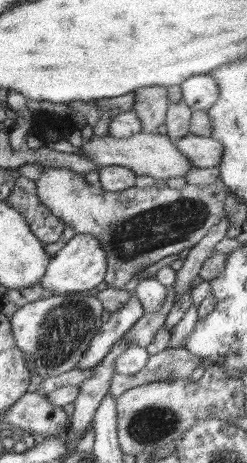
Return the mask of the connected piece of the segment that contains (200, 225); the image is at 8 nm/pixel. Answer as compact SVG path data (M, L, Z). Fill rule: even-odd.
M51 167L40 172L36 191L40 201L62 218L66 226L73 227L76 234L88 234L100 242L108 254L105 281L121 290L149 265L200 244L225 217L225 201L231 193L220 178L204 187L186 184L180 191L168 186L164 189L134 186L113 193L90 185L76 171Z

